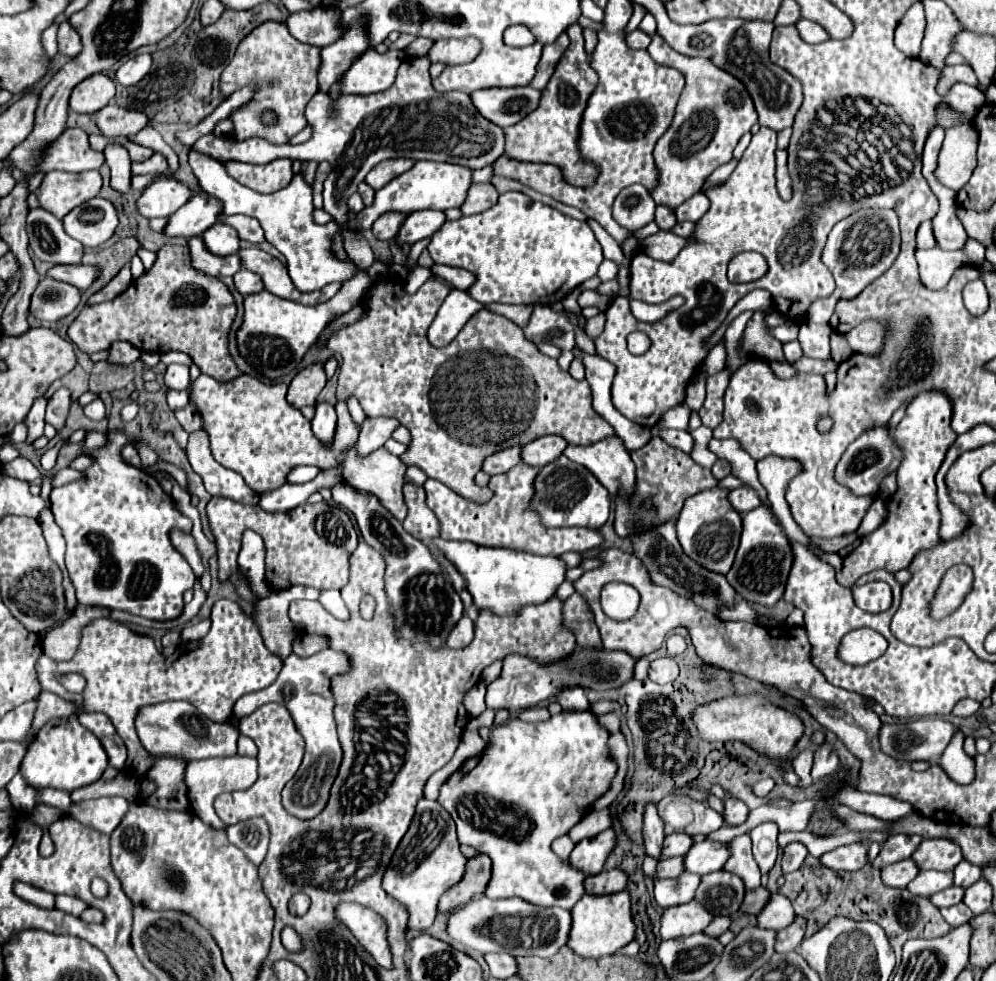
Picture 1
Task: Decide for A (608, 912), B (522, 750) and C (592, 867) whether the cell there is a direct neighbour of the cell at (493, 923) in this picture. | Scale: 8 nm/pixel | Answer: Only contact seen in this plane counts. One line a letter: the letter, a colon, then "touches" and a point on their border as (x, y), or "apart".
A: touches (570, 927)
B: touches (528, 902)
C: apart

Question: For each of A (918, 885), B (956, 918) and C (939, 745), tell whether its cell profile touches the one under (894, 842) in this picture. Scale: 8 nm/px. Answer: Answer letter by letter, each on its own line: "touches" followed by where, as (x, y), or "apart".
A: apart
B: apart
C: apart

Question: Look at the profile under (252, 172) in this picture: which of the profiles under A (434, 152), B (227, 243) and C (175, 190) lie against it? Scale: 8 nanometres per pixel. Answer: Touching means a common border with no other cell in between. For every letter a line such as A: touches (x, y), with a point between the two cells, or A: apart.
A: touches (259, 163)
B: apart
C: apart

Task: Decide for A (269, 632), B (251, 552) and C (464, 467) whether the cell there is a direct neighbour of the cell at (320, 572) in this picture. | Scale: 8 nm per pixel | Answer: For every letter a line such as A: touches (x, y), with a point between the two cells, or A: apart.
A: touches (296, 585)
B: touches (265, 554)
C: apart

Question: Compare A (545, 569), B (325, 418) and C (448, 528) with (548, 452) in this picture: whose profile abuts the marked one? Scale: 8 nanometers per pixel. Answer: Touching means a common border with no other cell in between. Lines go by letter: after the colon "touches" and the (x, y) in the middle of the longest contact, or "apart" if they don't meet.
A: apart
B: apart
C: touches (530, 464)

